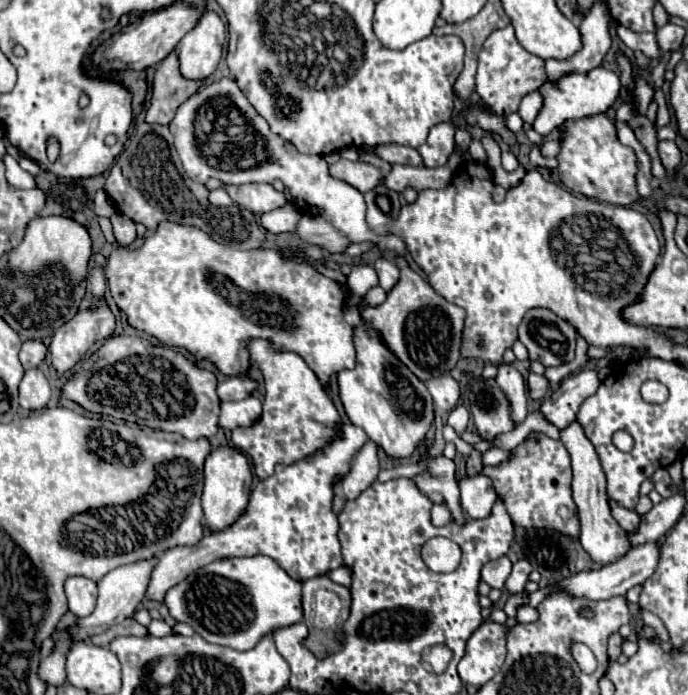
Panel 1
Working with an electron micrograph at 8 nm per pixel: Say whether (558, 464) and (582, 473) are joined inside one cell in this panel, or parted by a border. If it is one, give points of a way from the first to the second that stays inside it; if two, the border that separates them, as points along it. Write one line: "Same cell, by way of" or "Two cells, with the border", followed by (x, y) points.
Two cells, with the border (560, 440), (569, 452), (572, 465), (572, 498), (576, 505), (576, 514), (580, 523), (580, 533), (578, 536)

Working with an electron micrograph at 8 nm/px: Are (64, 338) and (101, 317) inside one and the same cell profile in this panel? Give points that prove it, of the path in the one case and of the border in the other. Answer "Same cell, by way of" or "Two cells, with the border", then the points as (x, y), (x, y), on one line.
Same cell, by way of (81, 330)

